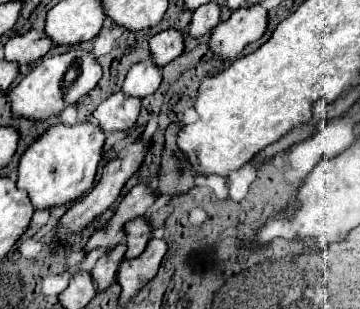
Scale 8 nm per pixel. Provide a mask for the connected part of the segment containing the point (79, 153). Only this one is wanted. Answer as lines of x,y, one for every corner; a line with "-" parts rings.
54,124
42,138
38,138
22,156
18,164
20,190
26,190
36,210
58,208
82,198
94,184
98,164
102,160
104,134
94,124

